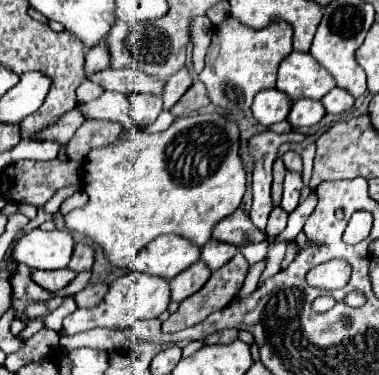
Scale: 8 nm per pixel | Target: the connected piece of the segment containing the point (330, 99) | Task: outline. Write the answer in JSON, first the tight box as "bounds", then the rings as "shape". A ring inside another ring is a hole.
{"bounds":[321,87,353,113],"shape":[[[335,87],[335,89],[331,89],[323,99],[321,99],[321,103],[323,103],[323,107],[325,107],[325,111],[327,113],[343,113],[343,111],[349,111],[351,107],[353,107],[353,97],[349,95],[349,93],[345,93],[343,89],[339,89],[339,87]]]}

